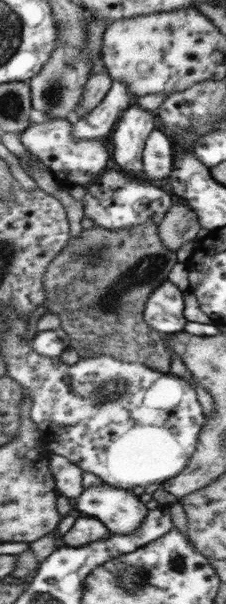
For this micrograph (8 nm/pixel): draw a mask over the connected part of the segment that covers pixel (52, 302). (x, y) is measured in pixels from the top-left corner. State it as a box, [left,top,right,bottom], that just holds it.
[43,221,177,373]

